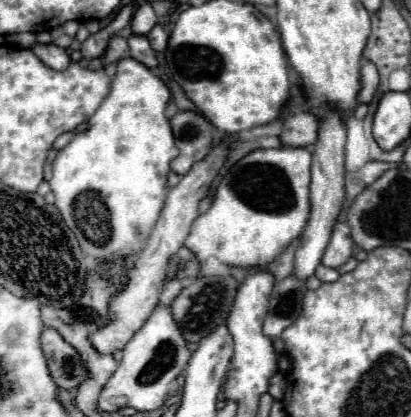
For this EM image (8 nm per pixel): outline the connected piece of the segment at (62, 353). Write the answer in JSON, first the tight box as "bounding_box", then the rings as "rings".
{"bounding_box":[42,328,86,390],"rings":[[[46,328],[42,332],[42,350],[58,388],[72,390],[86,378],[86,370],[78,358],[78,352],[54,328]]]}

